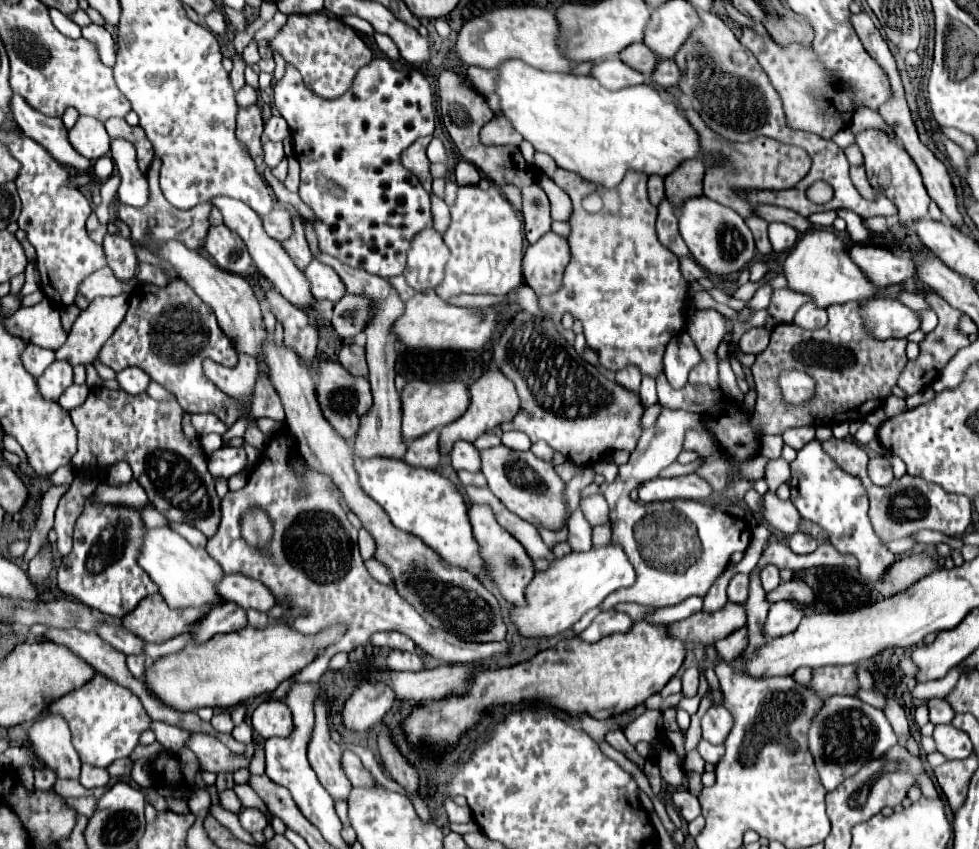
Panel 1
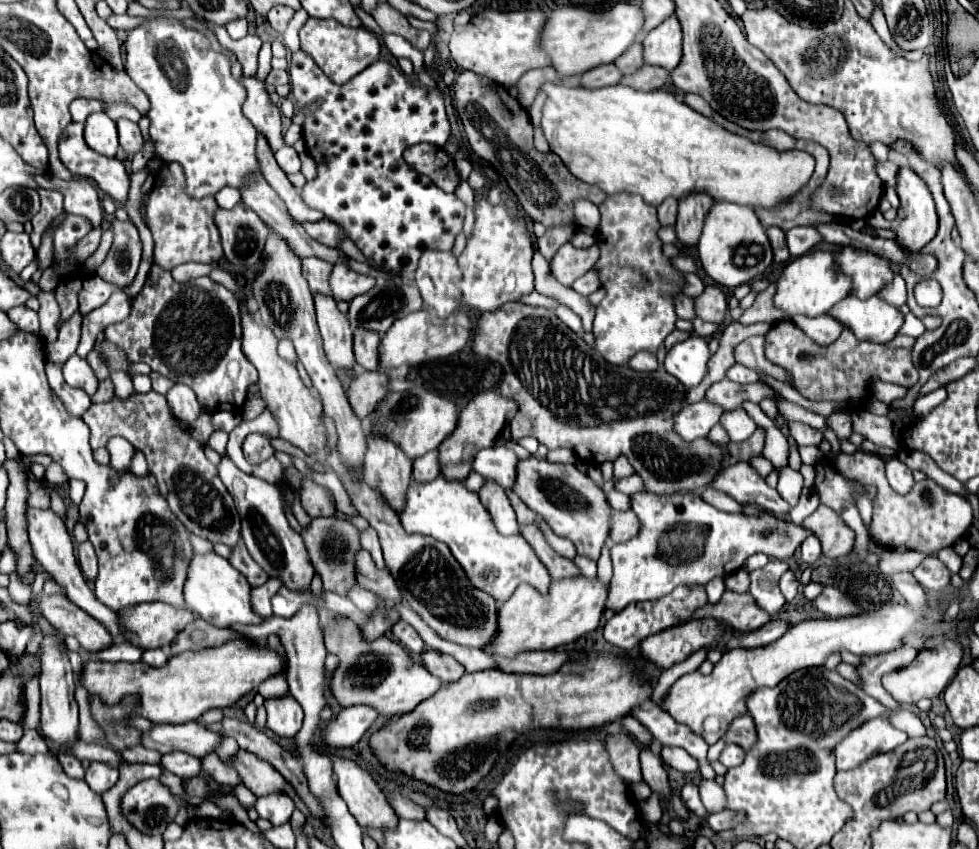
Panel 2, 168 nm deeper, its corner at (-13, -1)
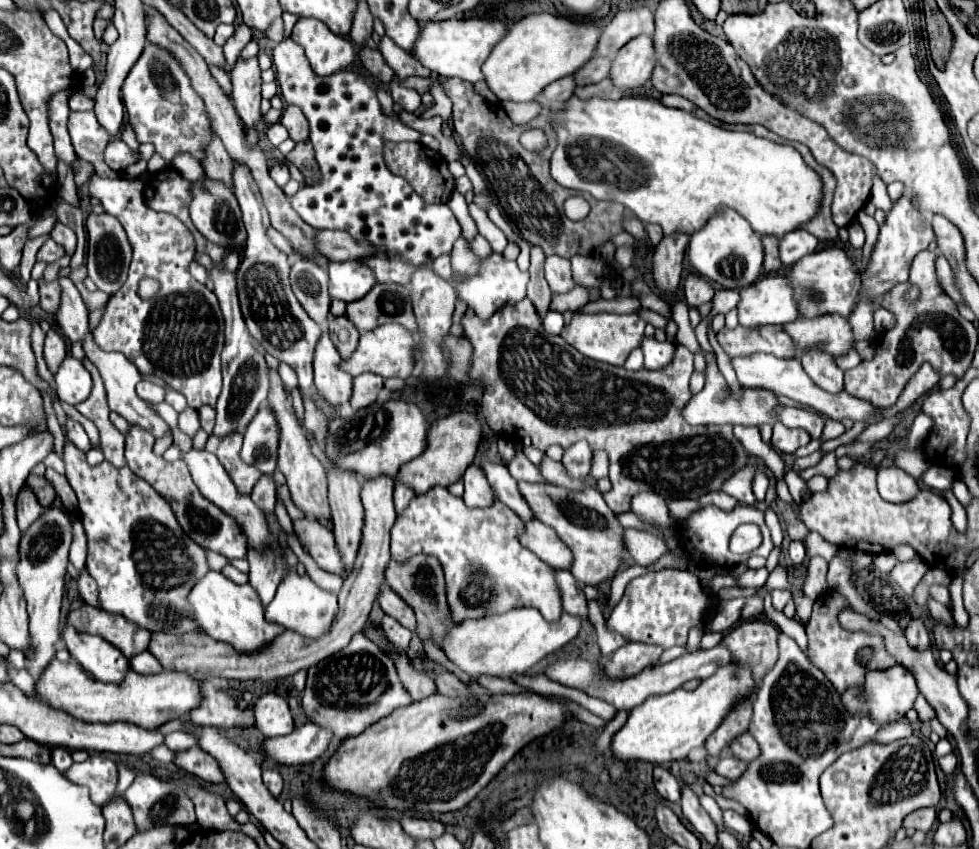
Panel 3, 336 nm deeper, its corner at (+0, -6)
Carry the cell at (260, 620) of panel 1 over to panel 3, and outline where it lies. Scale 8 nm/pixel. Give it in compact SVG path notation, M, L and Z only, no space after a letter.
M175 731L165 736L164 744L173 751L183 751L197 746L197 741L191 735Z

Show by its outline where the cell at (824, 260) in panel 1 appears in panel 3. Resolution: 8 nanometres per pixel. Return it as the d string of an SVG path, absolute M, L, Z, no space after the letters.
M768 273L740 291L738 319L744 327L784 325L800 317L794 291L786 275Z

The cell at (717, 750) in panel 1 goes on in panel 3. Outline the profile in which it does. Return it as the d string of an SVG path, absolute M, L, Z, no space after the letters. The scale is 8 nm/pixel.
M728 749L722 751L722 755L718 757L718 763L714 765L714 771L726 779L736 779L742 775L742 771L746 769L746 763L736 759Z

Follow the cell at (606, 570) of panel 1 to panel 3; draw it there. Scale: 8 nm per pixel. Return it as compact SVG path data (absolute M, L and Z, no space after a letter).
M516 607L506 613L462 621L458 627L448 631L442 643L442 651L446 653L448 661L452 661L458 669L466 671L474 679L478 675L510 677L512 673L526 673L540 659L564 647L566 643L570 643L578 635L580 625L582 625L582 619L566 611L558 621L550 623L536 609Z

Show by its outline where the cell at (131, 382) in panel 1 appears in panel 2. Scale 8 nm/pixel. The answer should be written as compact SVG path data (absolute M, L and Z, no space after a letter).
M151 372L151 380L153 380L153 390L159 392L159 394L167 394L167 392L171 390L171 386L175 384L175 382L167 380L165 376L161 376L161 374L157 374L157 372Z

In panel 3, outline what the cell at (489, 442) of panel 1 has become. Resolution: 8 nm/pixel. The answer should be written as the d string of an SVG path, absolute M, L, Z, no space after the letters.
M518 451L518 453L514 455L514 459L506 463L506 467L508 467L508 471L510 471L518 481L546 481L546 479L540 475L540 471L536 469L536 465L532 465L522 451Z

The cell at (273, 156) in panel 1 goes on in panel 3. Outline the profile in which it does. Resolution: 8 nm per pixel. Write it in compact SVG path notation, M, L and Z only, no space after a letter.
M276 163L272 169L270 169L270 177L278 183L278 187L284 187L290 179L290 171L286 167L286 163Z

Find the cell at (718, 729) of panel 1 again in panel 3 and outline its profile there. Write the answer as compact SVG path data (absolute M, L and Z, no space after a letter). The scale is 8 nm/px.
M742 733L738 739L732 739L728 749L732 751L734 757L738 757L738 759L742 759L742 761L746 761L746 763L752 761L752 759L756 759L758 753L760 753L758 743L752 739L750 733Z

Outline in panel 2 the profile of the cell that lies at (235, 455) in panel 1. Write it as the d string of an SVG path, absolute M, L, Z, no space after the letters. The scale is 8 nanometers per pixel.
M249 434L243 442L243 454L245 460L251 464L259 464L275 454L275 448L271 446L271 438L265 434Z

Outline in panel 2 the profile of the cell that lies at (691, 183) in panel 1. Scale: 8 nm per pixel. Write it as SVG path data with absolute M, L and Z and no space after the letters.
M689 194L679 200L679 214L677 214L677 240L685 248L691 248L699 242L705 218L715 202L705 194Z

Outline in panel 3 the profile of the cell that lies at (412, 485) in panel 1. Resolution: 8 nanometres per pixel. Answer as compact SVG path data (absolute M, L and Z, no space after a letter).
M434 487L424 495L416 495L408 503L408 507L398 515L396 525L392 529L392 557L396 561L404 561L416 553L426 553L440 559L454 621L478 619L490 613L504 613L512 607L534 607L548 621L556 621L562 615L562 603L560 591L554 581L554 569L548 567L542 559L538 559L530 549L520 545L516 537L518 527L522 527L522 519L500 501L494 501L492 507L470 509L462 501L462 497L454 497L444 487Z

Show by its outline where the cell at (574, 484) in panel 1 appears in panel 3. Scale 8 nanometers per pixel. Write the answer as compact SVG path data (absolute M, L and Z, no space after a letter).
M604 451L594 453L594 467L590 469L590 475L594 475L594 479L602 479L608 475L608 459Z

